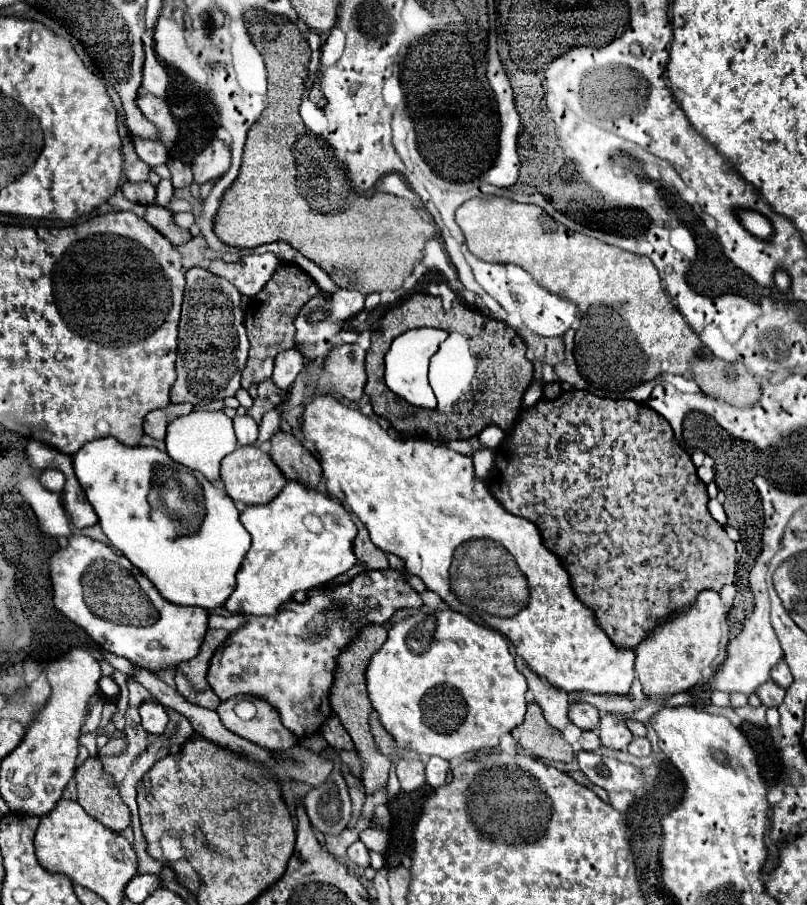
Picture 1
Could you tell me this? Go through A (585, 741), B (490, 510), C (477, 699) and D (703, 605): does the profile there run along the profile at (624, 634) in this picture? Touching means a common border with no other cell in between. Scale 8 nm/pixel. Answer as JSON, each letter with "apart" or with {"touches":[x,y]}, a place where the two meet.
{"A":"apart","B":{"touches":[560,563]},"C":"apart","D":{"touches":[676,615]}}

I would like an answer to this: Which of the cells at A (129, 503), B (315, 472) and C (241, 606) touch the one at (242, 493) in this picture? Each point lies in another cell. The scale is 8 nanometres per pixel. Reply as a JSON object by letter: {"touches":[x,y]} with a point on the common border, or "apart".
{"A":{"touches":[228,494]},"B":{"touches":[277,465]},"C":{"touches":[271,499]}}

